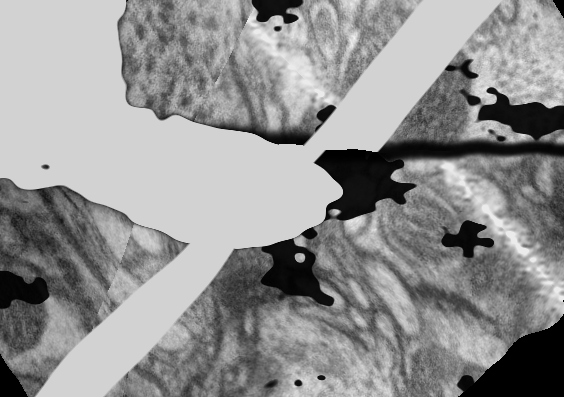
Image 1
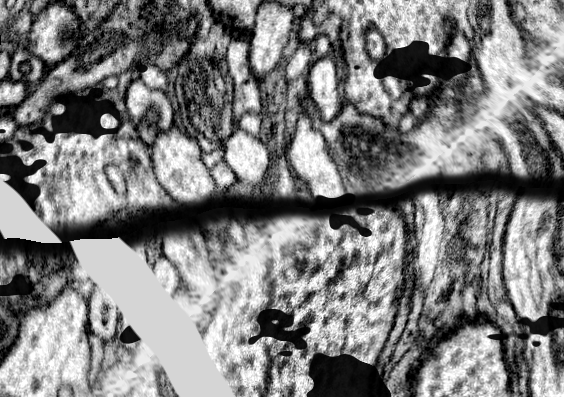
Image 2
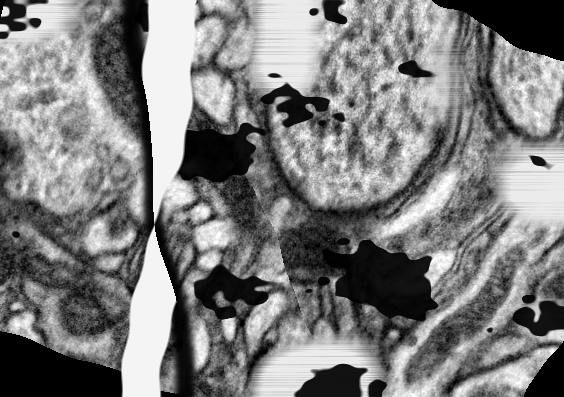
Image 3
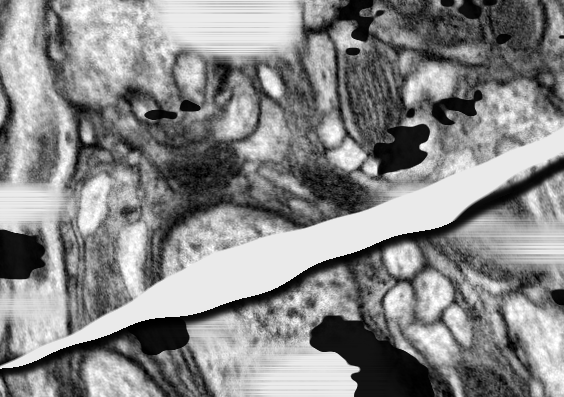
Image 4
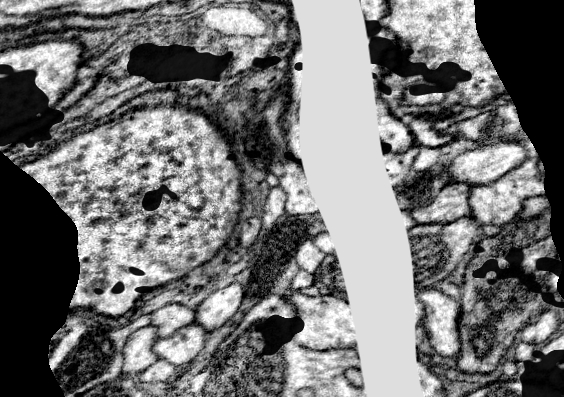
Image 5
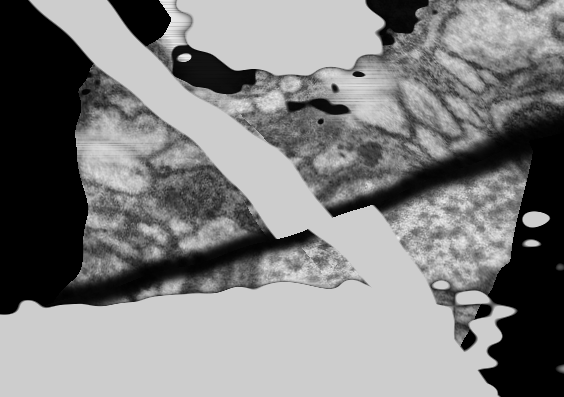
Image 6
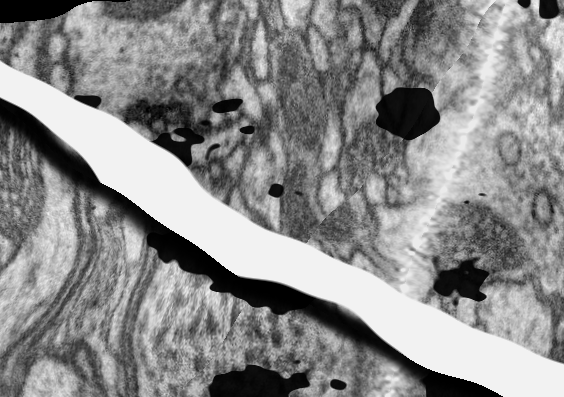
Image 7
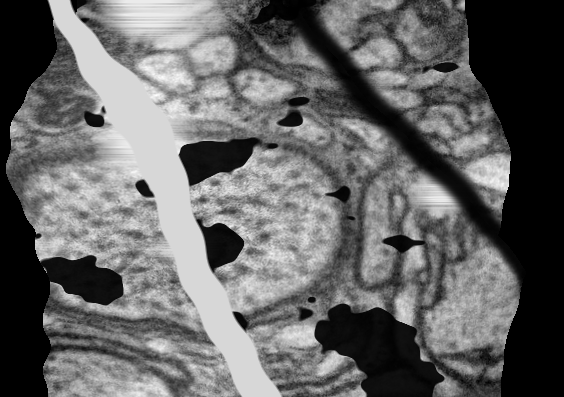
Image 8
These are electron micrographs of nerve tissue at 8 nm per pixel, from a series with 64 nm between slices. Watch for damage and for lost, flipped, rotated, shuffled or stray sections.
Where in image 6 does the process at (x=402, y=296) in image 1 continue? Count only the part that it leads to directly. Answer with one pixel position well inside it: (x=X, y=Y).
(x=125, y=171)

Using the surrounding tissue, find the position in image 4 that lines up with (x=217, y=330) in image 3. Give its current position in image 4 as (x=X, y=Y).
(x=277, y=68)

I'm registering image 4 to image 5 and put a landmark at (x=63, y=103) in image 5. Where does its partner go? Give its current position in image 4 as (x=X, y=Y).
(x=157, y=377)

